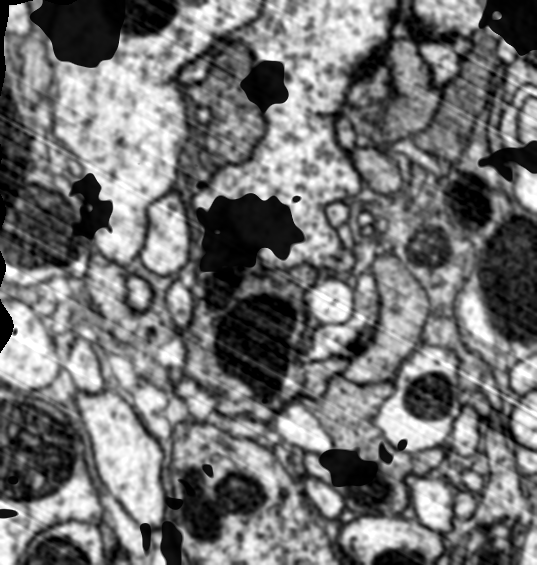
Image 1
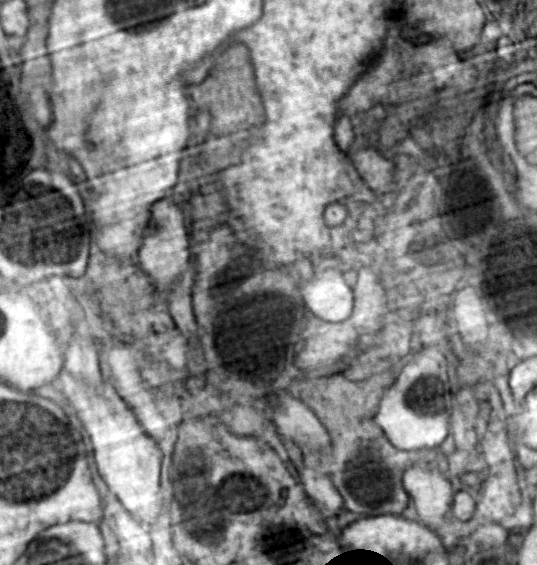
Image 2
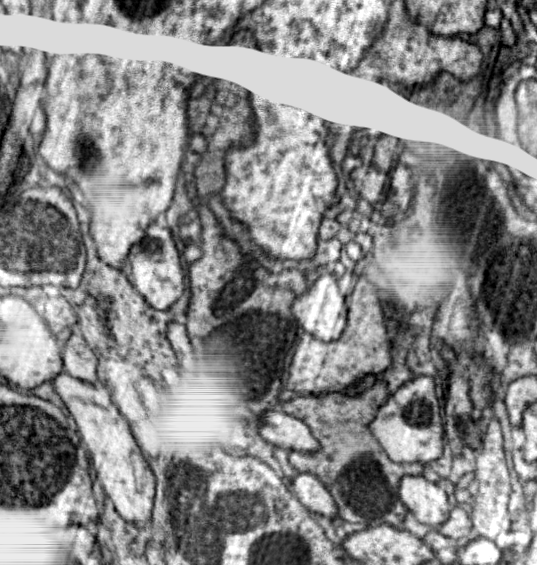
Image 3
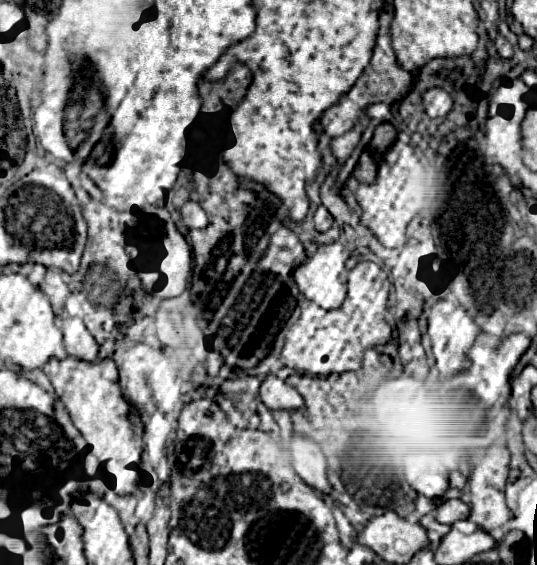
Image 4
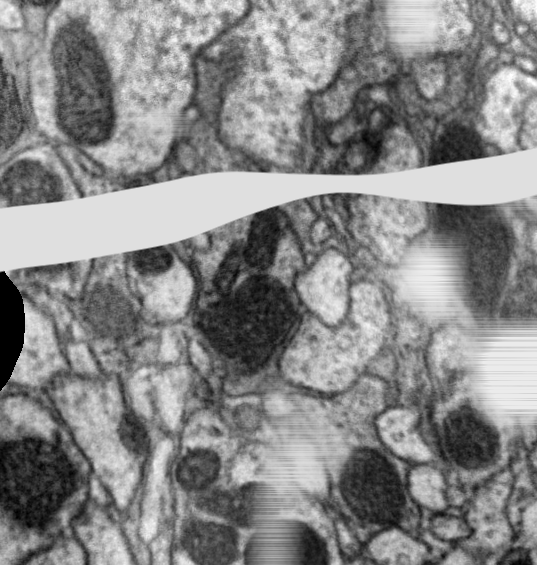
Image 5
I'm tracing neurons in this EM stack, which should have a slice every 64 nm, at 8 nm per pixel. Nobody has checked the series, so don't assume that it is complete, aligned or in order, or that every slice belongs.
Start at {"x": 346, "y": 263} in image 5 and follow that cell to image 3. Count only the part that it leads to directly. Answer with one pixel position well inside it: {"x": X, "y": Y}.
{"x": 321, "y": 311}

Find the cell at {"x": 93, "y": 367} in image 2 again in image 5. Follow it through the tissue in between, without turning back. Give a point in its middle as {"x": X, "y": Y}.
{"x": 80, "y": 354}

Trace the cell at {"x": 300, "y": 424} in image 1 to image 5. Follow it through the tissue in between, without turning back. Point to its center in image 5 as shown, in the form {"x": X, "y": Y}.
{"x": 277, "y": 405}

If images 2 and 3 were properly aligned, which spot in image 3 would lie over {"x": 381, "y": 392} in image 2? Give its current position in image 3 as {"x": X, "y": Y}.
{"x": 377, "y": 409}

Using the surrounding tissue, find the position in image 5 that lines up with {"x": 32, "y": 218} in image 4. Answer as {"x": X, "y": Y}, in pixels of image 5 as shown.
{"x": 27, "y": 191}

